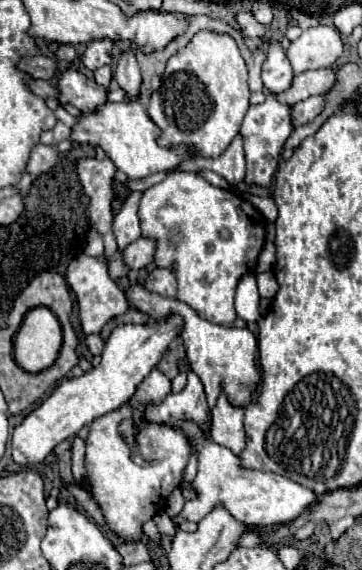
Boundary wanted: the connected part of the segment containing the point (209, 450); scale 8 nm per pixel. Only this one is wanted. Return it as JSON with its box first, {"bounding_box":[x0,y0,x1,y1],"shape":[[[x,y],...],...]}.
{"bounding_box":[177,421,317,527],"shape":[[[185,421],[183,431],[191,443],[191,447],[197,451],[199,467],[197,467],[197,477],[191,483],[197,497],[191,501],[185,501],[185,507],[179,513],[177,523],[181,523],[181,521],[199,523],[209,511],[213,511],[215,507],[223,507],[239,523],[267,527],[267,525],[287,523],[287,521],[295,519],[299,513],[303,513],[305,507],[309,507],[317,499],[311,489],[307,489],[283,475],[241,467],[241,461],[237,455],[233,455],[227,447],[221,447],[221,445],[213,443],[211,439],[207,439],[195,423]]]}

